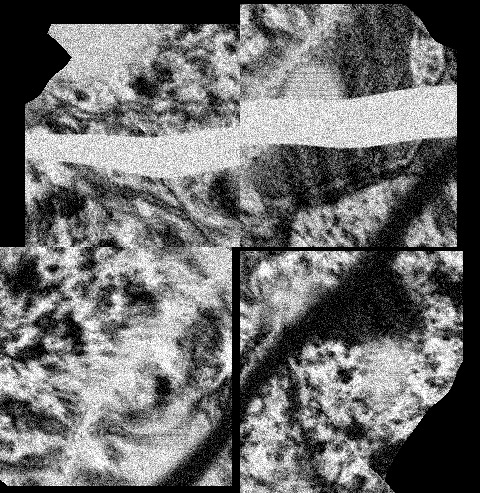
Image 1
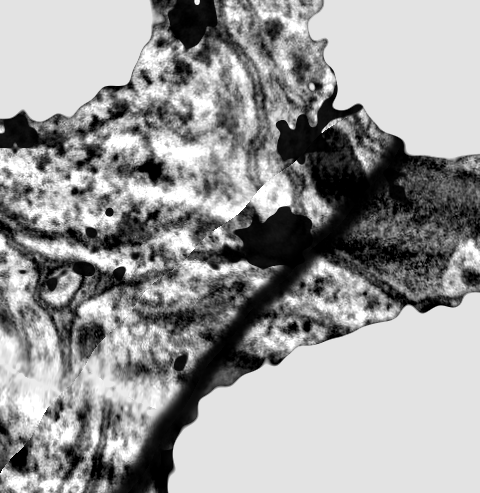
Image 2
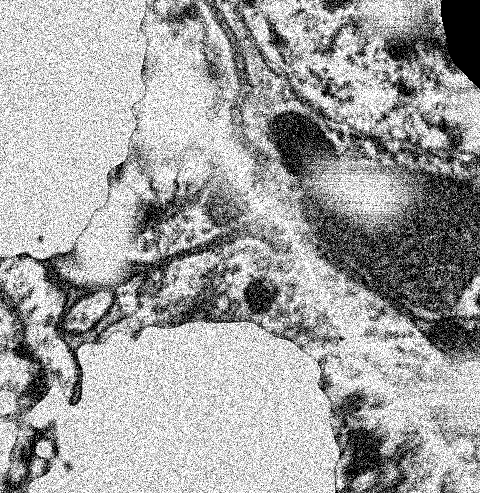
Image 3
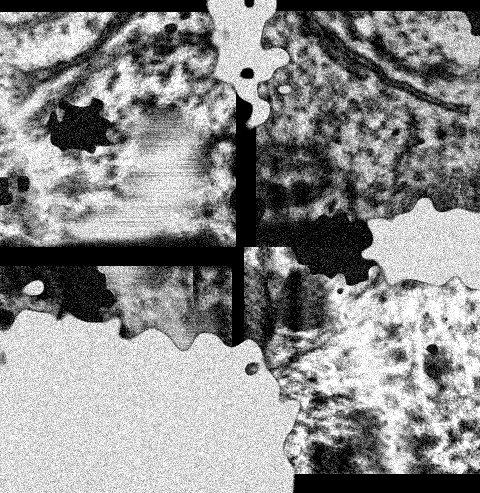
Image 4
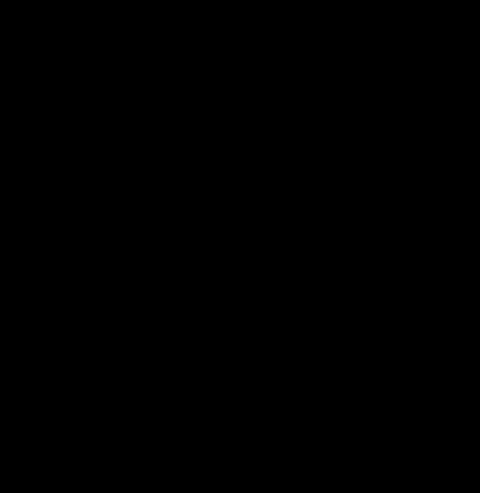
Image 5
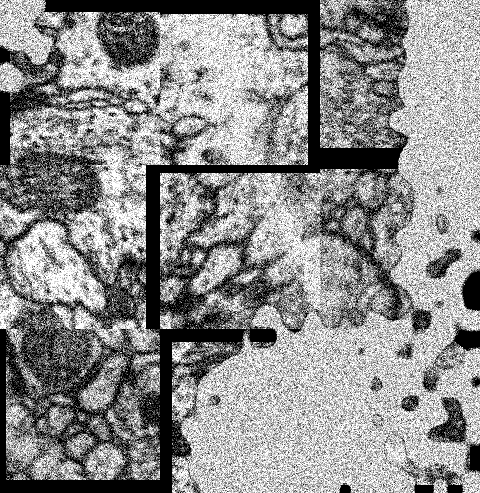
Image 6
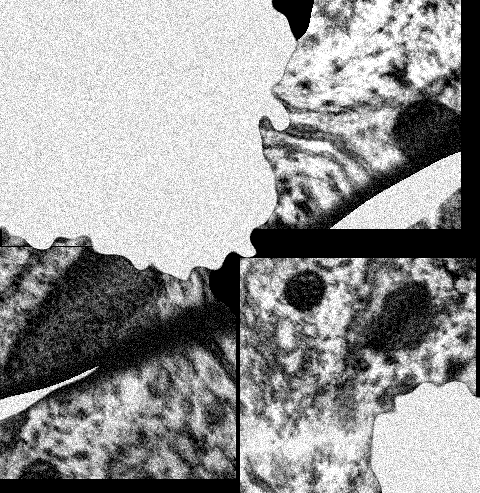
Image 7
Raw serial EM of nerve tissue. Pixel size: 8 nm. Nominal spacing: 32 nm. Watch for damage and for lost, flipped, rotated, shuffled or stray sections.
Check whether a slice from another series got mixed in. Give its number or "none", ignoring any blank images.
6

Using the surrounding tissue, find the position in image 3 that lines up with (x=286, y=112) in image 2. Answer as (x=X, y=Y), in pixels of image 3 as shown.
(x=269, y=78)

